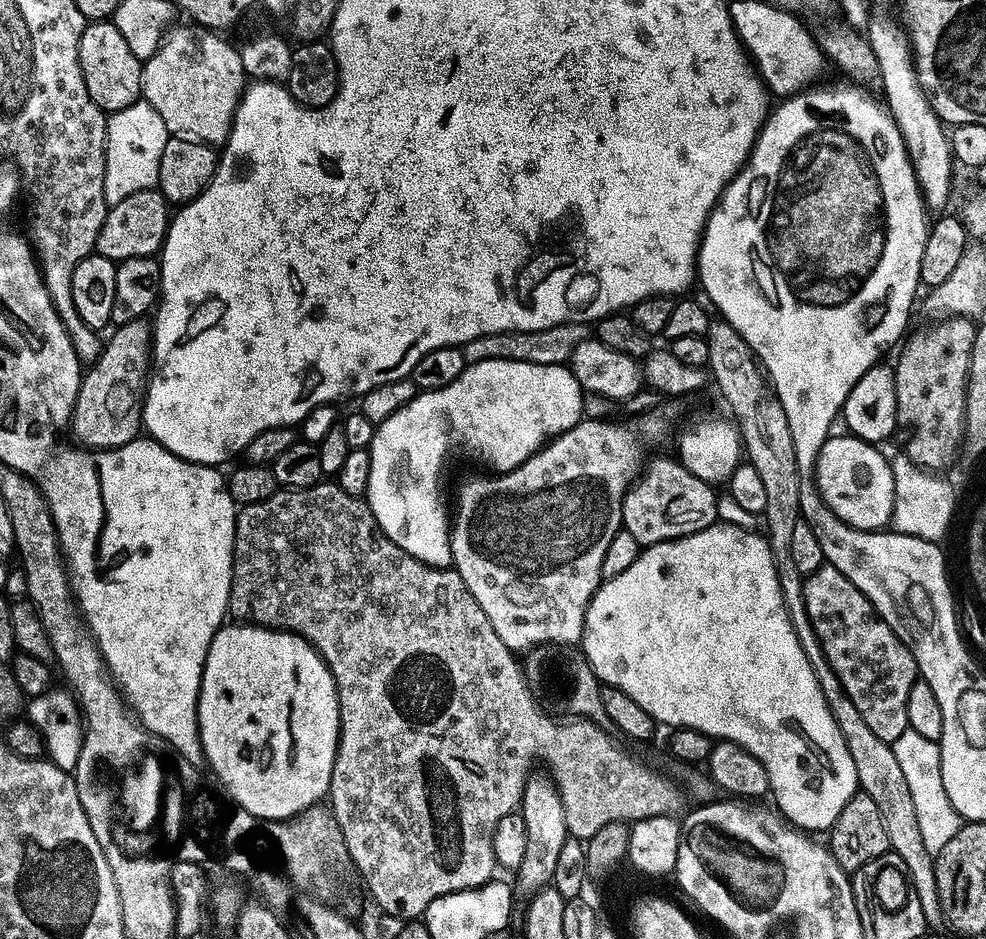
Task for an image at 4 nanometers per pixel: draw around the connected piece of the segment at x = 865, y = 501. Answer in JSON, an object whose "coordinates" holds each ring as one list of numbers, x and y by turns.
{"coordinates":[[851,434,833,435,822,446,816,463,816,484,825,502,851,528,863,532,878,532,893,523,895,514,895,476,889,457,880,453,874,444,855,438]]}

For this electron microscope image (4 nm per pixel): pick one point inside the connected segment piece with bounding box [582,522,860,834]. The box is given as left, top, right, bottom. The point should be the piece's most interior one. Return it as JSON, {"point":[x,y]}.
{"point":[697,632]}

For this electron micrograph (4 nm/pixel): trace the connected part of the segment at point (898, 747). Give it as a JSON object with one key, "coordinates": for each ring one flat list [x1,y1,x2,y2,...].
{"coordinates":[[909,730,898,738,898,742,891,745,894,754,897,755,899,765,902,766,903,773,906,774,906,783,910,786,910,795,914,797,914,807,918,810,918,826,922,830,922,842,926,842,926,850,935,858,939,856,946,846,954,839,954,834,958,834,962,827,962,821,958,810,950,802,950,794,946,794,946,786,942,782,942,754,940,745,927,738,922,738,921,734]]}

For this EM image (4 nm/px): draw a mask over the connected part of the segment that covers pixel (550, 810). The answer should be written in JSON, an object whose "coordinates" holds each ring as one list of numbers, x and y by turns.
{"coordinates":[[533,774,529,776,522,805,522,815,526,818,526,835,530,837,530,843,526,845,526,858,523,859,522,866,518,869,518,877,520,876,521,890,528,892,527,894,541,892,552,884,554,870,558,870,558,857,562,854,562,846,566,846,566,842,570,839,566,826,566,810,562,806,562,794,551,775,543,775]]}

